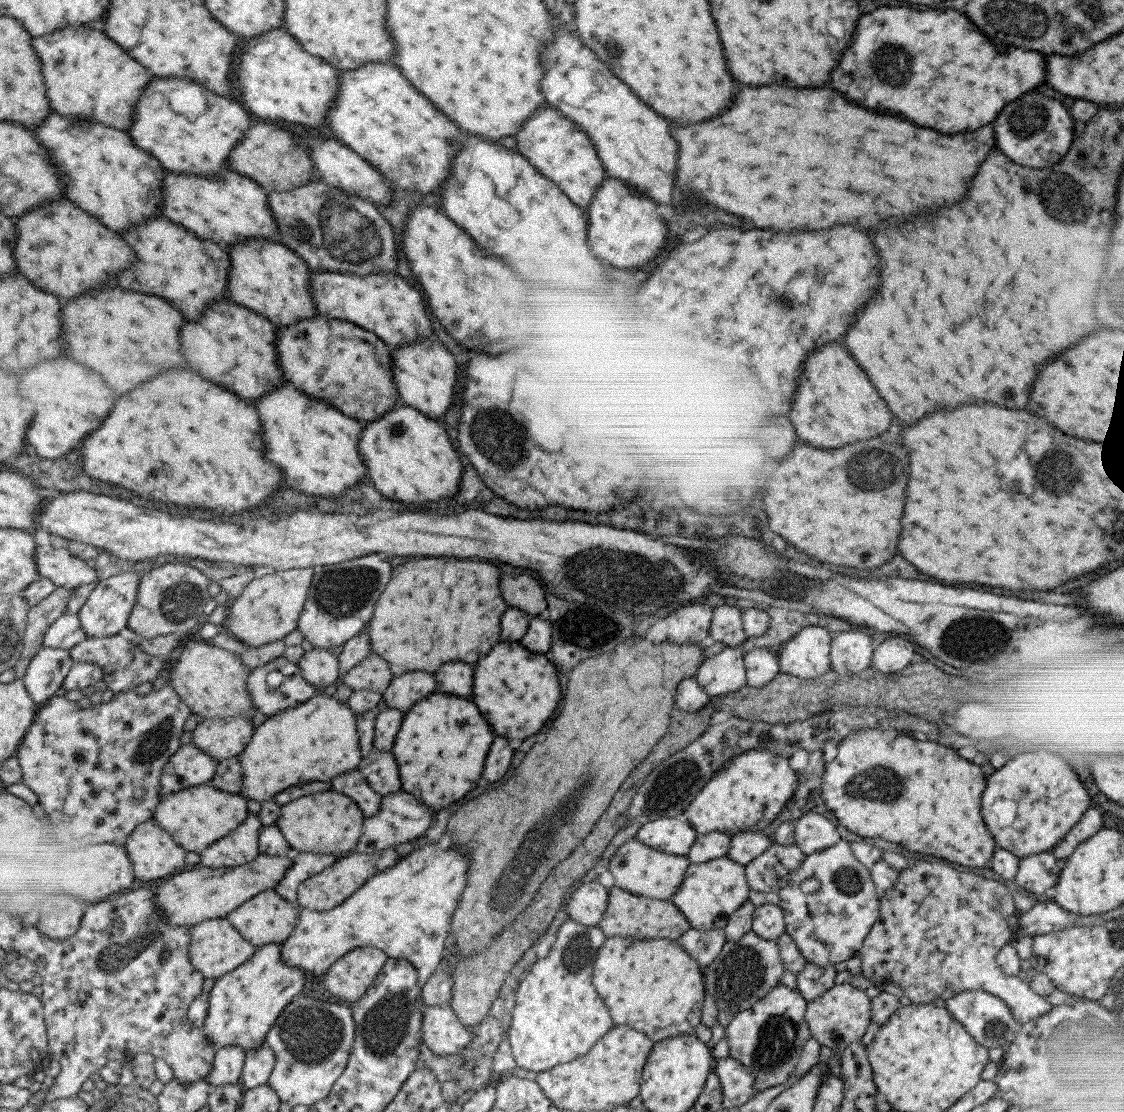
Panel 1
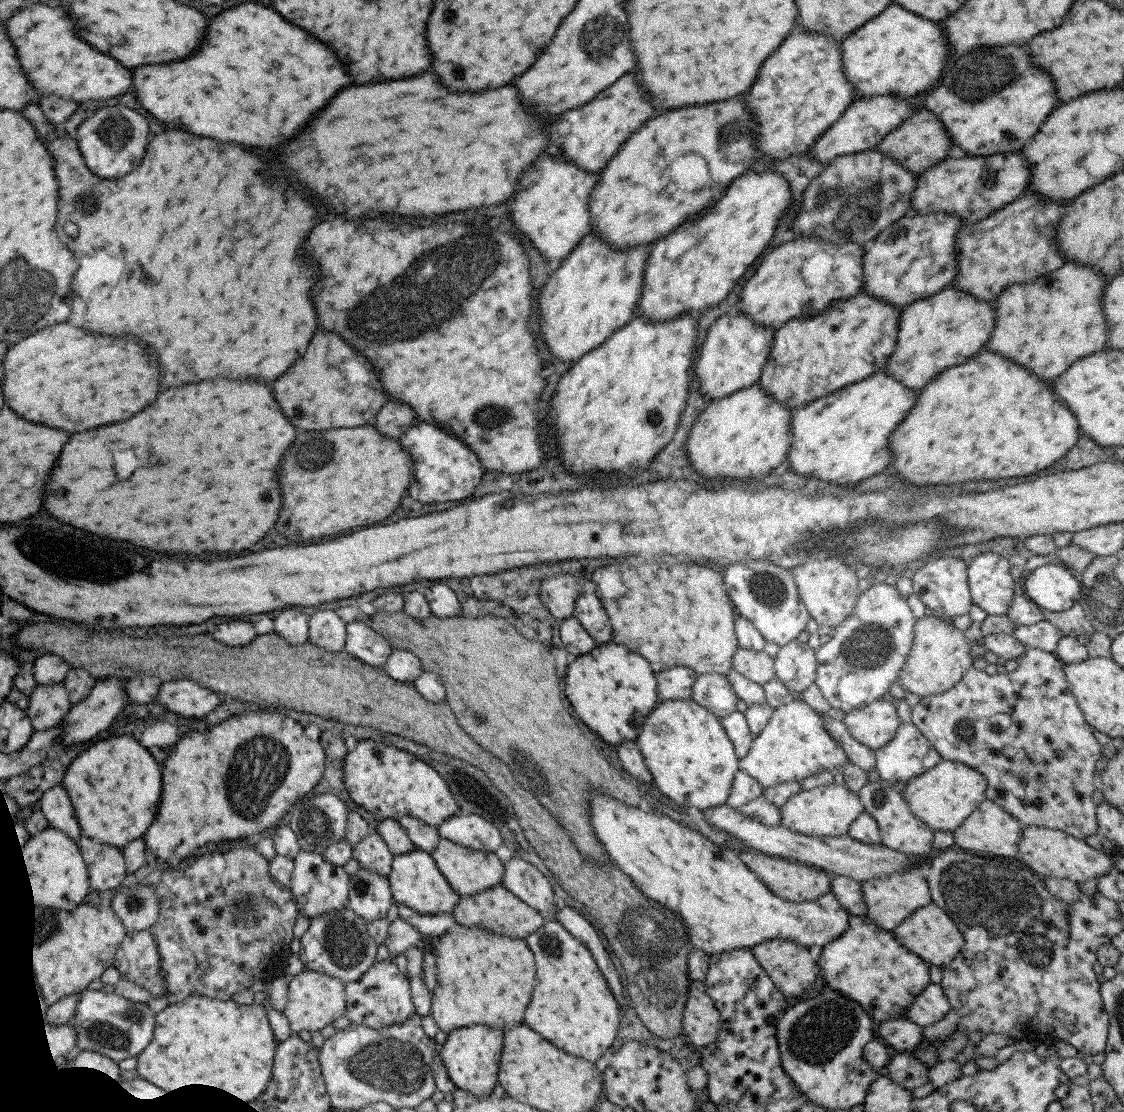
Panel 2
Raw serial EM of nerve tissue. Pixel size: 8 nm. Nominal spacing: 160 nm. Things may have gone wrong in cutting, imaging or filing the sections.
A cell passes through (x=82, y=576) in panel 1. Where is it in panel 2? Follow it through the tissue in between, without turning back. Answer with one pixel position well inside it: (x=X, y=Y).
(x=1104, y=541)

